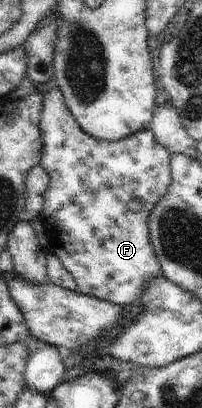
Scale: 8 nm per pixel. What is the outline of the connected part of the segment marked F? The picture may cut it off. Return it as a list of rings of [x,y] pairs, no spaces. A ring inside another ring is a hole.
[[[53,79],[35,86],[42,94],[40,113],[42,150],[39,165],[47,171],[49,184],[40,211],[43,231],[48,239],[47,250],[55,254],[74,277],[75,292],[107,300],[112,304],[137,305],[135,301],[147,289],[145,281],[162,273],[150,242],[148,217],[171,185],[170,153],[156,142],[150,128],[143,128],[129,137],[114,142],[87,135],[71,115]]]

